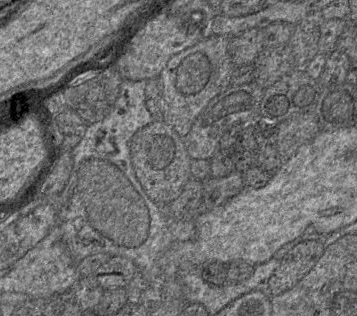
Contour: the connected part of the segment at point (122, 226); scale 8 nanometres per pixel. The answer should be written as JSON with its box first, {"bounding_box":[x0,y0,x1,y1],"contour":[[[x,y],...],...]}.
{"bounding_box":[61,79,176,284],"contour":[[[123,79],[118,97],[102,120],[89,123],[84,136],[71,150],[73,167],[63,191],[63,222],[61,237],[72,258],[79,263],[85,257],[97,253],[122,256],[134,262],[138,271],[152,284],[161,283],[151,271],[154,259],[161,255],[176,241],[169,230],[168,218],[163,213],[162,205],[156,204],[146,194],[136,177],[130,156],[130,139],[134,133],[155,120],[145,104],[145,87],[147,80]]]}

